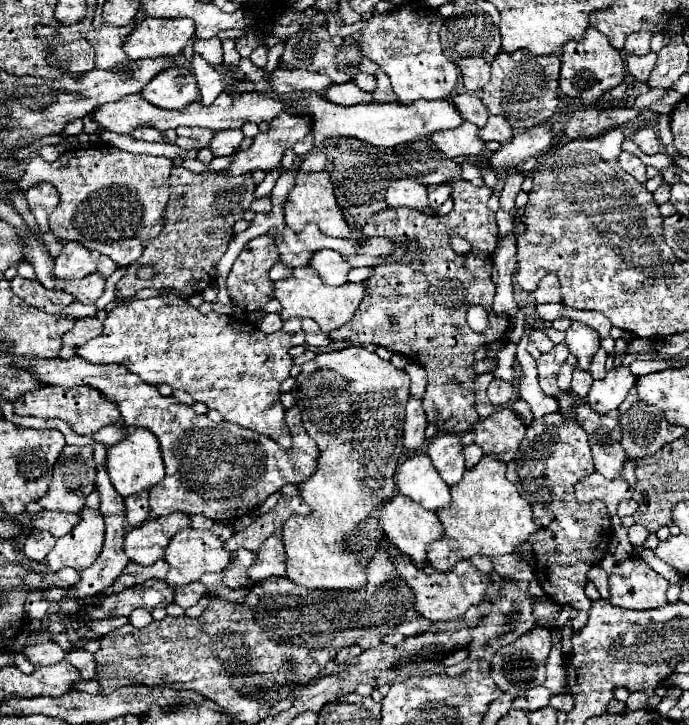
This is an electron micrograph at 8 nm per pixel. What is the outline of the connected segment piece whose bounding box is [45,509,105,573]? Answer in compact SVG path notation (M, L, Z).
M81 511L83 523L79 523L71 533L57 539L53 551L45 557L49 571L57 573L63 567L73 567L77 571L87 569L95 563L103 547L105 523L99 511Z

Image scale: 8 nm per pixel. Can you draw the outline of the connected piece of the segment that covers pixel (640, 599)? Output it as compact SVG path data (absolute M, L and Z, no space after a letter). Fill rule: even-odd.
M627 559L613 567L609 577L609 603L627 609L655 609L667 603L669 583L645 561Z

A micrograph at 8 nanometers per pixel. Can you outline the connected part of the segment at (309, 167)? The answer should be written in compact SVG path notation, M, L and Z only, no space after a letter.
M313 151L313 153L309 153L303 161L301 161L301 165L299 165L299 171L325 171L325 153L323 151Z

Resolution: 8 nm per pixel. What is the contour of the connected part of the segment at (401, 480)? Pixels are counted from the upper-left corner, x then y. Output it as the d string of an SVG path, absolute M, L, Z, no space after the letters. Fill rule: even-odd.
M415 453L397 469L397 487L401 495L407 495L427 511L439 511L451 505L449 487L425 453Z

